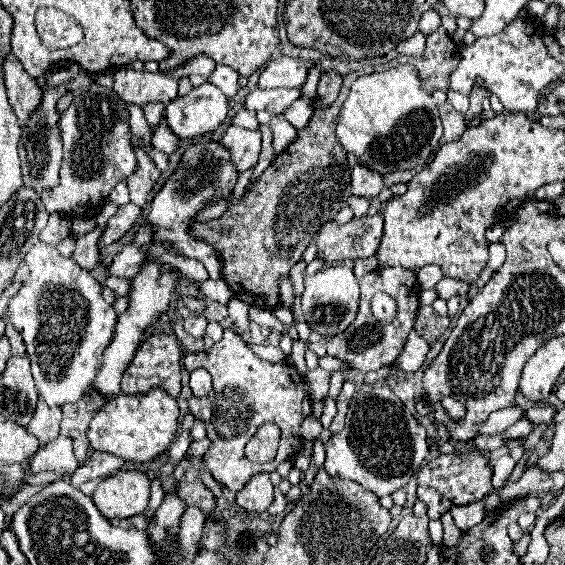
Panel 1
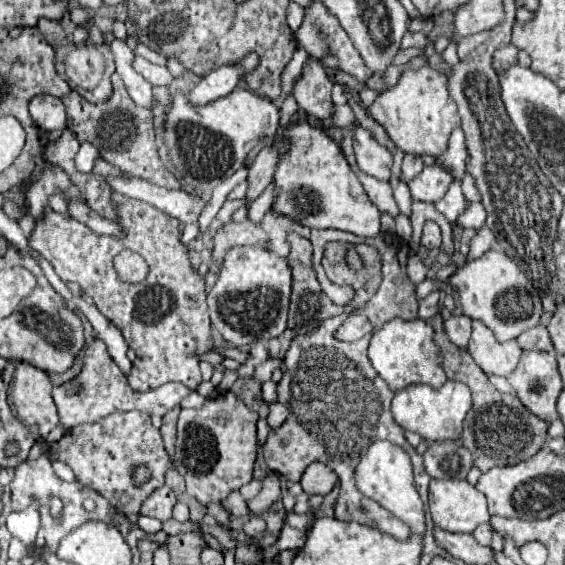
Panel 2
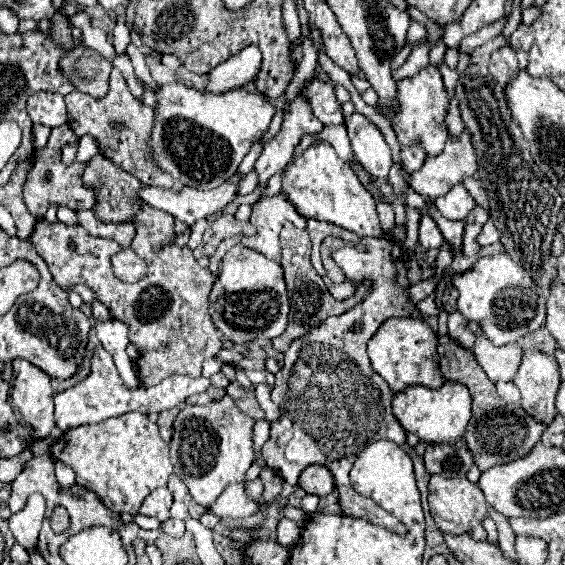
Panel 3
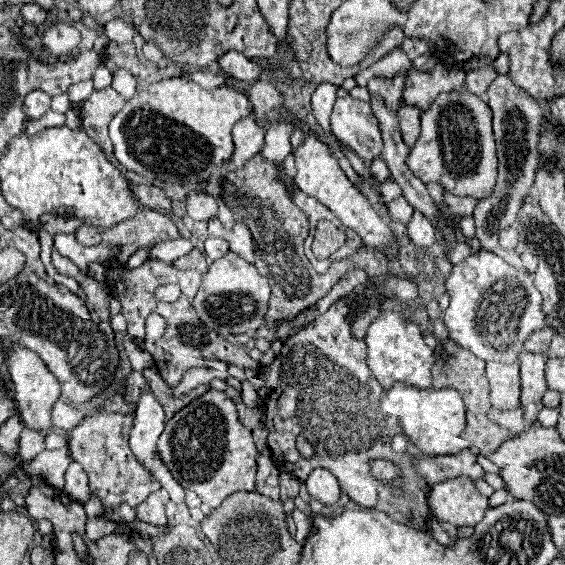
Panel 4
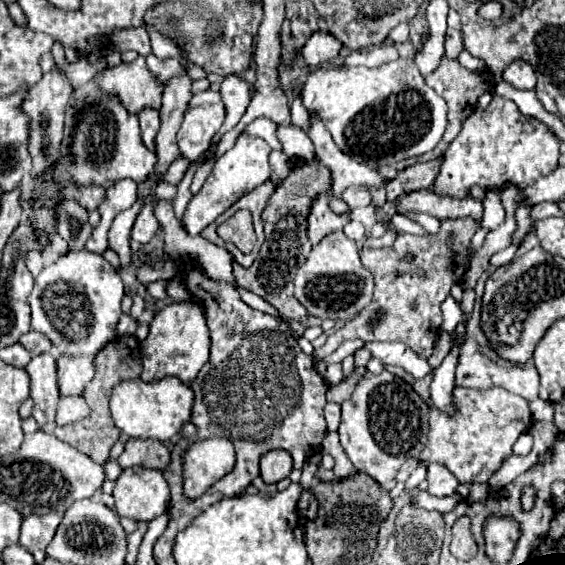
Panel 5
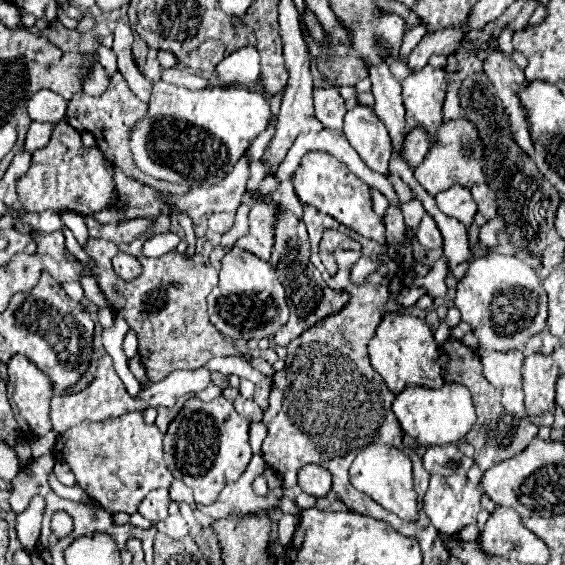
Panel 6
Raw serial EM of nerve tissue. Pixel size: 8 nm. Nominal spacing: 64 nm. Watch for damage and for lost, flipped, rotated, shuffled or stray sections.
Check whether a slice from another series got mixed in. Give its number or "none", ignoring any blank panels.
none

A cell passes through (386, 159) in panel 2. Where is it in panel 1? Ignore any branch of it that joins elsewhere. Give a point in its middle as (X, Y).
(200, 112)

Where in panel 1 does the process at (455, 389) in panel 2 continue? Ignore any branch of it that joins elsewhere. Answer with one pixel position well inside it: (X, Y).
(137, 428)

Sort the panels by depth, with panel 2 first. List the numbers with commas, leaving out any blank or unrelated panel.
2, 3, 6, 5, 4, 1

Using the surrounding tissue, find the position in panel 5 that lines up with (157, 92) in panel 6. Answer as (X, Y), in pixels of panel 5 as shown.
(408, 68)

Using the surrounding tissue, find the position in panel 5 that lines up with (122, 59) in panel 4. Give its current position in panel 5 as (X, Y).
(431, 36)

